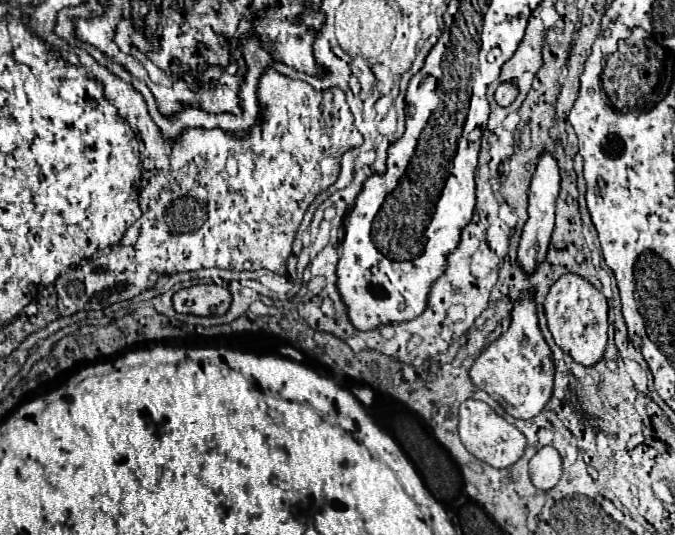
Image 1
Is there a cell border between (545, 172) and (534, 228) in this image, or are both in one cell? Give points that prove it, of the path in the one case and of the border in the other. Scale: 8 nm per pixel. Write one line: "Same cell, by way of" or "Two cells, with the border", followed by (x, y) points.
Same cell, by way of (534, 210)

